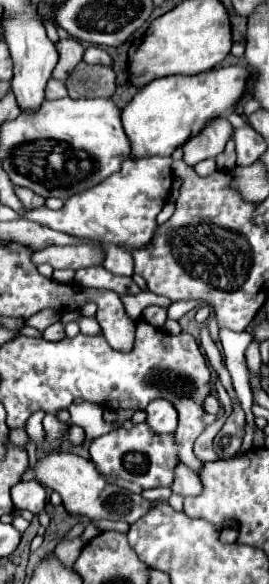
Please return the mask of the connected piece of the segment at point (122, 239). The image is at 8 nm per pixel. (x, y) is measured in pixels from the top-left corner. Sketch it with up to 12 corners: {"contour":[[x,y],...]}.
{"contour":[[171,157],[123,161],[59,211],[25,219],[103,243],[133,275],[173,183]]}

